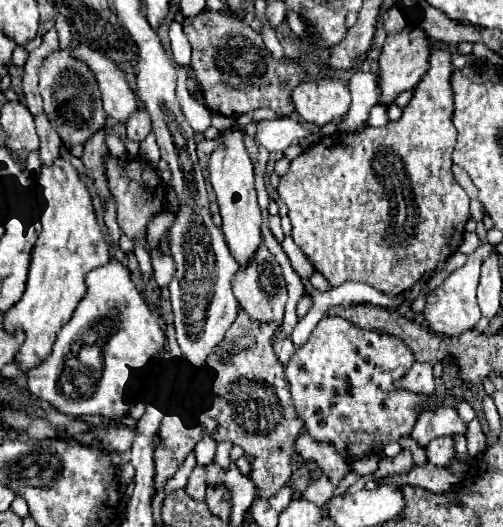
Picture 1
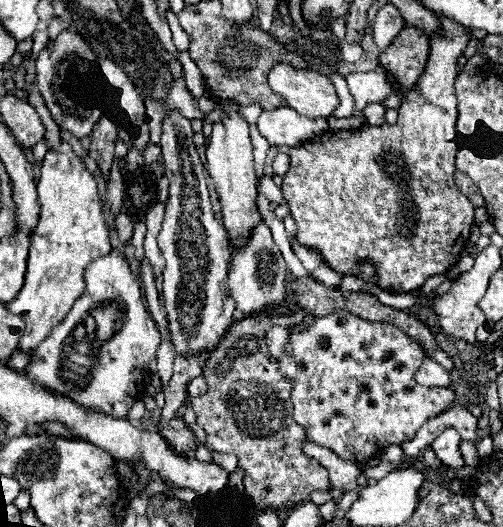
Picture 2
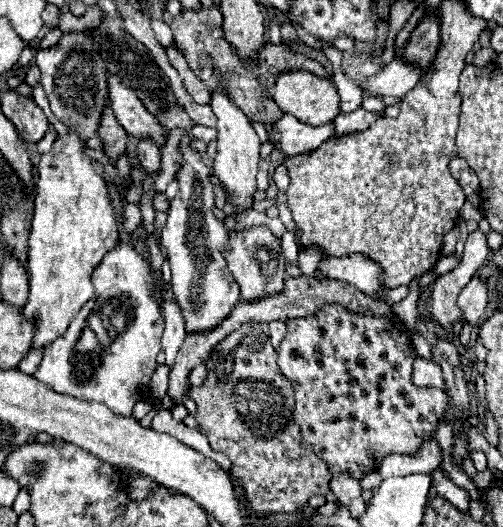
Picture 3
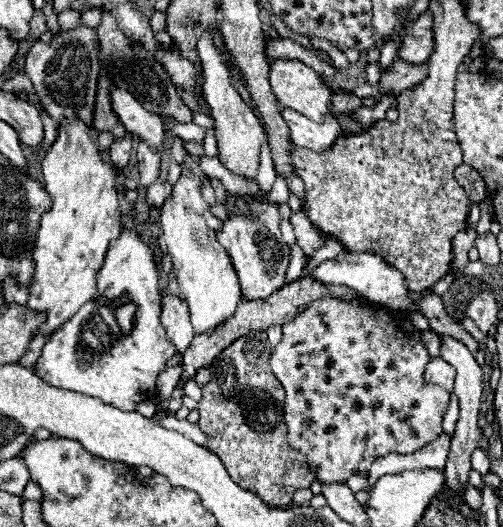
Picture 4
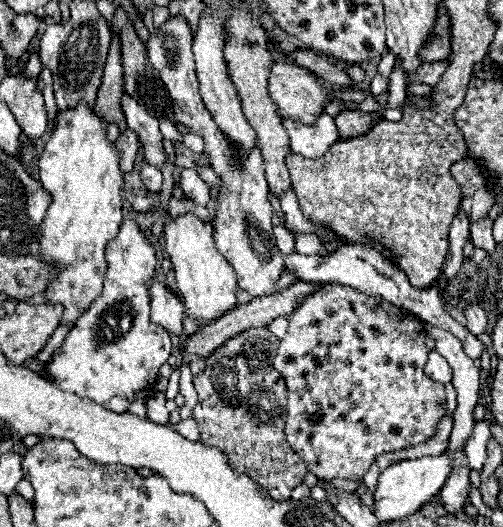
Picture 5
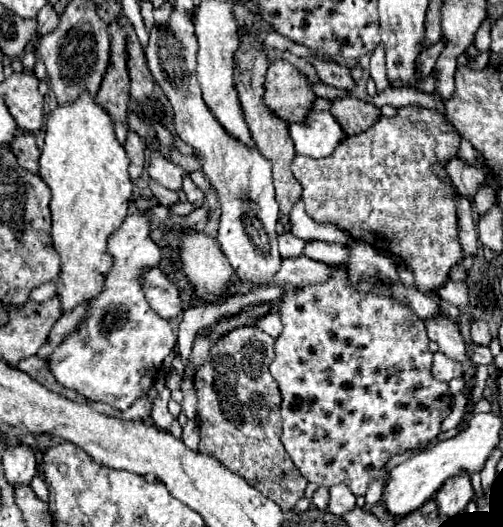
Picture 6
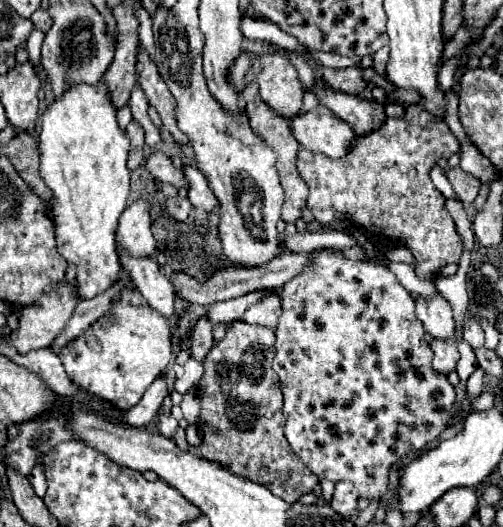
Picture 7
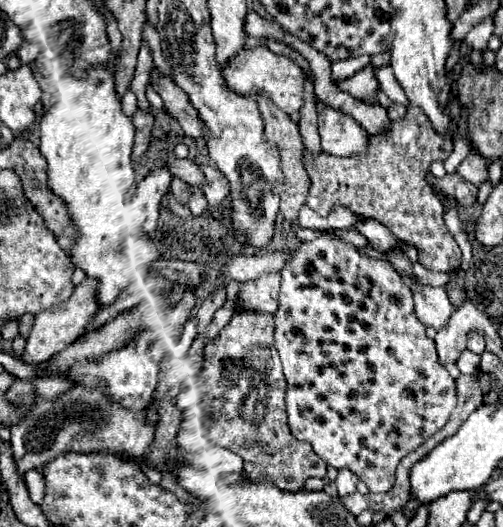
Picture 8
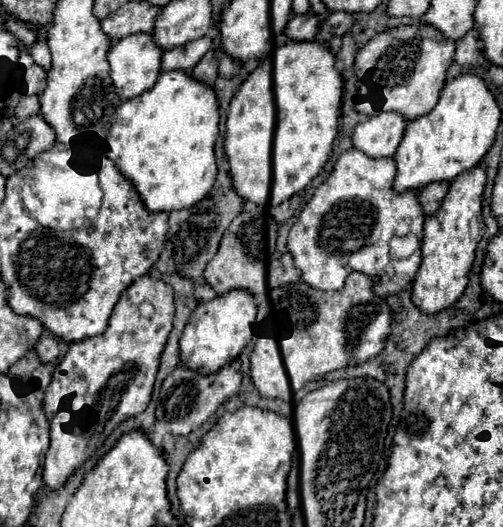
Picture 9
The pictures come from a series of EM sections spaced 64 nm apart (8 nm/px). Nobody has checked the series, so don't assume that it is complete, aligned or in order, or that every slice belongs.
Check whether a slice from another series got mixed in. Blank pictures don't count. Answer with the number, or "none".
9

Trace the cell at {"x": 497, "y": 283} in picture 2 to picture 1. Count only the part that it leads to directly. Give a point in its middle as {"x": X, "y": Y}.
{"x": 490, "y": 290}

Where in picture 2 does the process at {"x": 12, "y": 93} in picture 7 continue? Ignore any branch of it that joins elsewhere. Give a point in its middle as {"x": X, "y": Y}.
{"x": 17, "y": 115}

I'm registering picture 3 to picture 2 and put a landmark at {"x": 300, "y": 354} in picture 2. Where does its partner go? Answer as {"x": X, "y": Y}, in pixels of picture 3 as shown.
{"x": 302, "y": 354}

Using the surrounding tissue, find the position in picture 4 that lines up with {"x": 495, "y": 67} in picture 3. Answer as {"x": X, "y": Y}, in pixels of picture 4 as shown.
{"x": 486, "y": 75}

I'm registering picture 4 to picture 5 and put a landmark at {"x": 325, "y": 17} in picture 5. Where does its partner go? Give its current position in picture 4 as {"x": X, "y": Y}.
{"x": 314, "y": 9}

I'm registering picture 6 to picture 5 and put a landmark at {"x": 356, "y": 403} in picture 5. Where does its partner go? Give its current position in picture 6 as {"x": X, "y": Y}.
{"x": 354, "y": 410}

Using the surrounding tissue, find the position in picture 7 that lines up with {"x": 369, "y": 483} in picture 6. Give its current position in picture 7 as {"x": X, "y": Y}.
{"x": 374, "y": 482}

